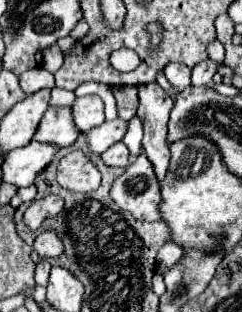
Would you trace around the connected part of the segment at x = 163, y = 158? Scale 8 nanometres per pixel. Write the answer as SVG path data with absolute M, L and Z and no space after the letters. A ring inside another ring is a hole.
M148 83L138 87L140 107L138 117L144 125L144 153L154 165L158 181L164 181L170 165L170 147L168 147L168 117L174 105L174 99L158 83Z

